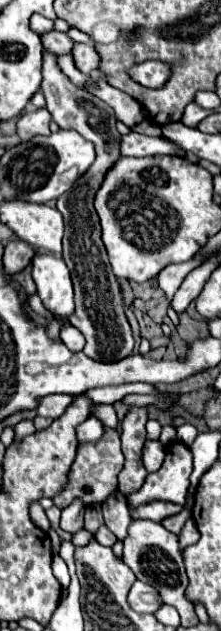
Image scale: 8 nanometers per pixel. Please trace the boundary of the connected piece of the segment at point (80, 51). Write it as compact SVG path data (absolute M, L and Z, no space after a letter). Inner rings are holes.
M76 43L72 47L72 57L74 57L76 69L82 71L84 75L92 75L98 69L98 53L94 51L92 45Z

